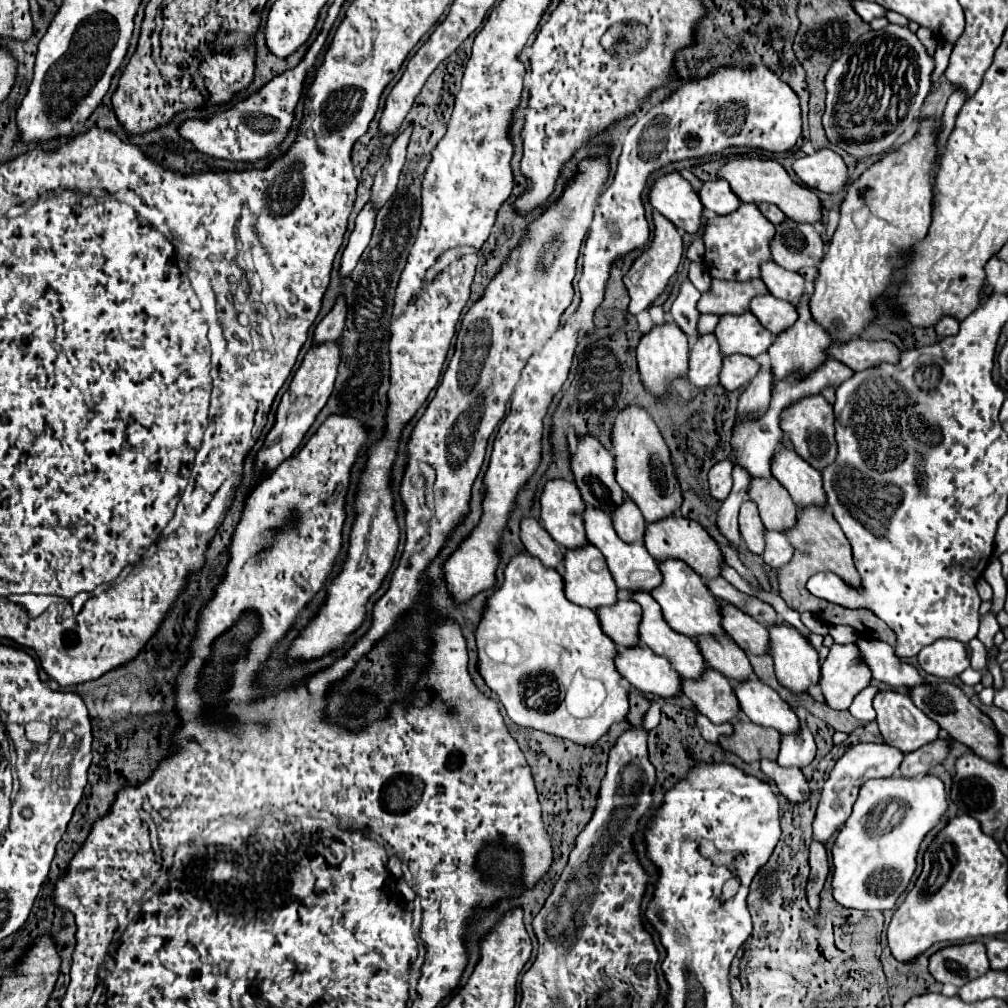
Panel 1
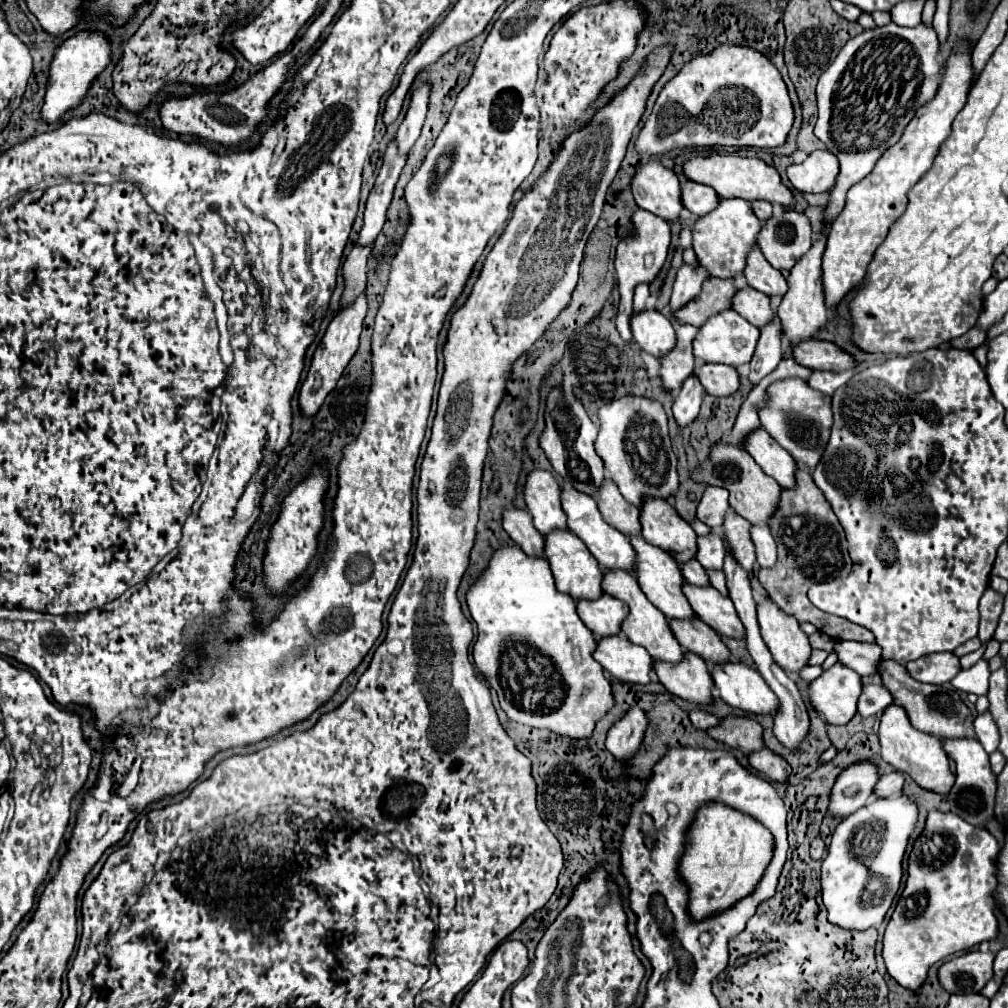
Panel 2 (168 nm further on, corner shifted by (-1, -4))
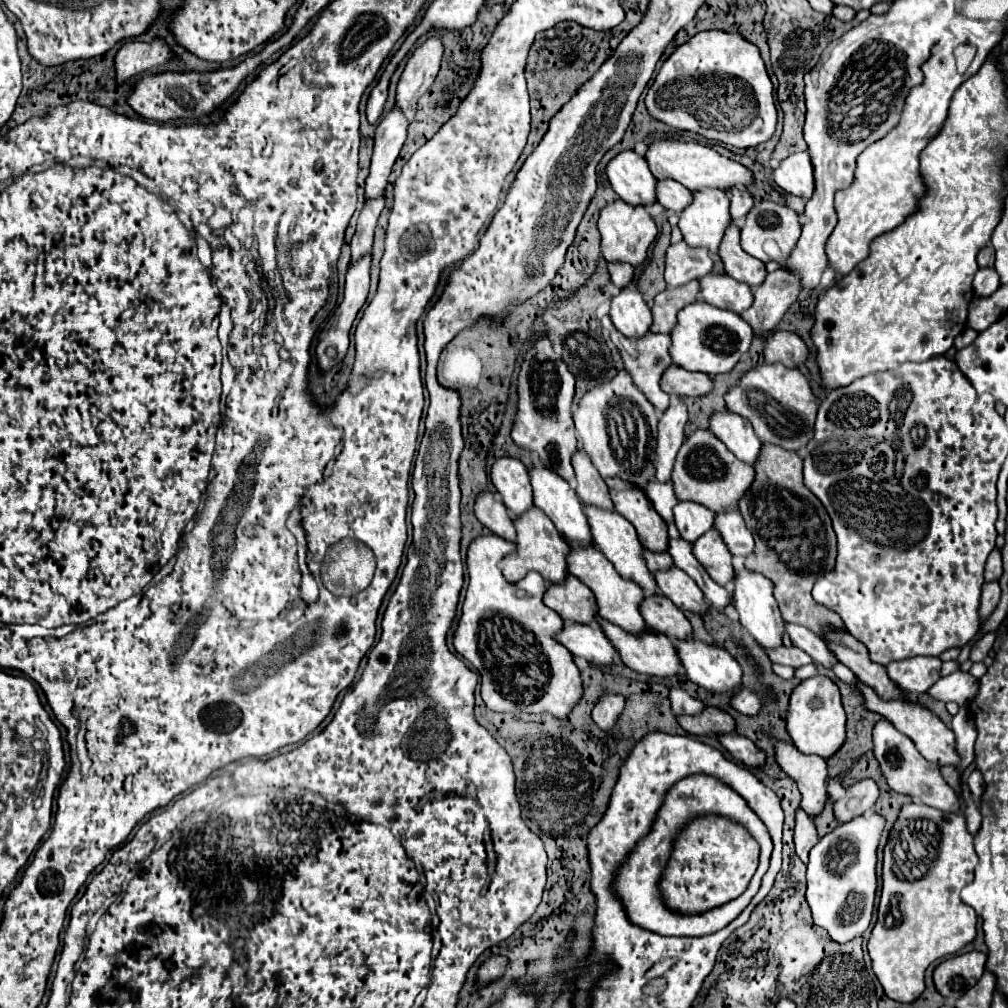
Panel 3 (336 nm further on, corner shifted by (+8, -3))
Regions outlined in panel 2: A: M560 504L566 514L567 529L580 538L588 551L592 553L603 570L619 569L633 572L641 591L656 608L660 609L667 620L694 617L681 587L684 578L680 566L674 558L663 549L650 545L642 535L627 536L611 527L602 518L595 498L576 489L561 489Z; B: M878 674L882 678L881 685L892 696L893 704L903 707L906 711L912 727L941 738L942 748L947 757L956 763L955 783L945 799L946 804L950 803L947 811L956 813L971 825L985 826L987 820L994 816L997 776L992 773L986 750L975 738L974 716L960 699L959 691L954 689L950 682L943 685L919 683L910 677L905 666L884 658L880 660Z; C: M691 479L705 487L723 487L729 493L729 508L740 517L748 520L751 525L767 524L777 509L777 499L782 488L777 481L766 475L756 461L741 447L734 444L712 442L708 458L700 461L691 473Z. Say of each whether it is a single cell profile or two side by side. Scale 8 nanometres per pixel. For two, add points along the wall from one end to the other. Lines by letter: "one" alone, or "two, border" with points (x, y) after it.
A: two, border (628, 536), (627, 541), (634, 554), (633, 572)
B: two, border (941, 738), (956, 738), (960, 736), (974, 738)
C: one

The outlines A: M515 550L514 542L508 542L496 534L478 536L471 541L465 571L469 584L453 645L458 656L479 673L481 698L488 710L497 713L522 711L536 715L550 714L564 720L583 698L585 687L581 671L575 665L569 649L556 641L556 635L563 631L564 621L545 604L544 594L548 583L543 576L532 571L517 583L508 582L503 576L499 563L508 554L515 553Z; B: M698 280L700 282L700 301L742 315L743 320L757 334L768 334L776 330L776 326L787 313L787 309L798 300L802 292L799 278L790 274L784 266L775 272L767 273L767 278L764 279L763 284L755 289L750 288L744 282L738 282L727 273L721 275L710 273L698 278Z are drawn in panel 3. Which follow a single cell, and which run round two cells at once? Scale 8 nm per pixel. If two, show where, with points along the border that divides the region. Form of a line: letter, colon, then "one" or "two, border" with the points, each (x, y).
A: one
B: two, border (753, 289), (753, 300), (742, 314)

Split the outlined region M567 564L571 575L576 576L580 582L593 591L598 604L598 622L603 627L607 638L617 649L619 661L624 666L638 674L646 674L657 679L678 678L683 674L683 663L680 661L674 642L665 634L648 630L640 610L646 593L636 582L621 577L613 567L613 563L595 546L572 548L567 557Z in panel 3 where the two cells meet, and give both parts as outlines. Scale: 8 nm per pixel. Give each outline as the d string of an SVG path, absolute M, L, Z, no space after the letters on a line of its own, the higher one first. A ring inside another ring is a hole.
M595 546L572 548L567 557L568 571L576 576L580 582L588 586L595 595L598 604L599 618L619 626L630 634L641 634L648 630L647 623L641 615L640 606L646 593L636 582L631 582L621 577L603 552Z
M598 619L598 622L603 627L603 630L613 646L617 649L619 661L638 672L638 674L646 674L646 676L656 677L657 679L672 679L678 678L683 674L684 667L680 661L679 653L677 652L674 642L671 641L665 634L658 634L655 631L646 630L641 634L630 634L619 628L611 622L603 619Z

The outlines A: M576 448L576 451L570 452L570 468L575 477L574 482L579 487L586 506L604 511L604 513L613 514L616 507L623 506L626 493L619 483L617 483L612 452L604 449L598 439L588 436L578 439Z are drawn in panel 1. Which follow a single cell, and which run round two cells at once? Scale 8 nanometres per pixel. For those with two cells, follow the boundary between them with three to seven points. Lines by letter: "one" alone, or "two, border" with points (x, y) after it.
A: one

